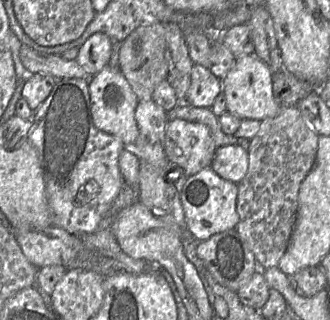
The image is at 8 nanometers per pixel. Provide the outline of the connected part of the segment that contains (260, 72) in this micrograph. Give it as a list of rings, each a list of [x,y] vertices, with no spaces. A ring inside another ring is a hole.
[[[256,55],[235,58],[234,67],[222,80],[227,111],[240,120],[264,121],[277,116],[282,108],[274,99],[270,68]]]

